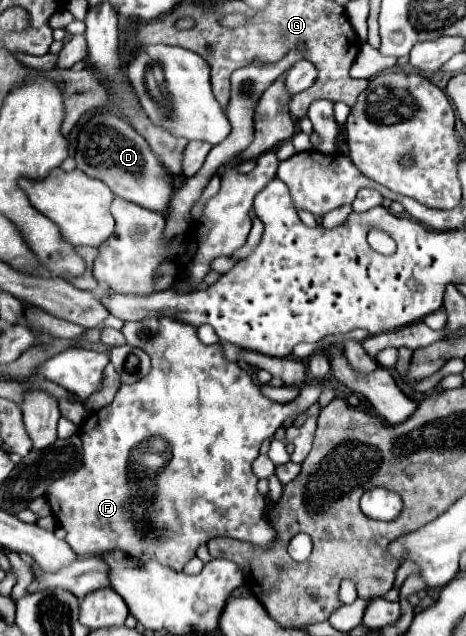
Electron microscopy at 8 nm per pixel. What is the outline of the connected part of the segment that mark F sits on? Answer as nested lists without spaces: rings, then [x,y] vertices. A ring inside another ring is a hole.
[[[148,315],[142,321],[128,321],[128,323],[124,323],[122,333],[124,333],[128,345],[140,347],[150,355],[152,369],[144,379],[136,381],[134,385],[122,385],[110,405],[102,407],[98,413],[90,416],[82,423],[82,427],[80,427],[80,439],[82,439],[82,449],[84,449],[82,467],[74,473],[68,473],[66,477],[60,477],[46,491],[46,497],[48,497],[48,503],[52,507],[54,517],[58,519],[58,523],[68,533],[68,537],[66,537],[68,545],[74,549],[76,555],[98,555],[98,553],[104,553],[104,551],[110,551],[110,549],[122,549],[130,557],[150,555],[150,557],[154,557],[156,561],[162,561],[162,565],[174,569],[174,571],[182,571],[182,567],[194,557],[196,547],[202,545],[202,543],[208,543],[212,537],[232,537],[232,539],[240,539],[240,541],[248,541],[248,543],[254,543],[254,545],[268,547],[274,541],[274,529],[266,521],[266,499],[256,489],[258,479],[252,473],[250,465],[258,457],[258,451],[260,451],[260,445],[262,445],[264,439],[270,439],[276,433],[276,429],[282,427],[286,421],[296,421],[298,415],[306,413],[318,401],[320,391],[322,391],[320,385],[304,385],[300,395],[290,403],[272,401],[272,399],[268,399],[260,393],[258,385],[252,381],[252,377],[248,377],[248,373],[240,365],[226,361],[222,343],[204,345],[196,335],[196,327],[182,323],[174,317]]]

